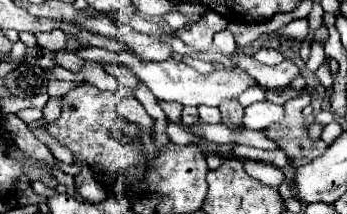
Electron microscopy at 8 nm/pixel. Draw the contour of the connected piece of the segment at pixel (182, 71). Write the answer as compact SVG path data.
M83 47L75 53L77 57L81 59L91 59L91 61L115 61L115 63L125 63L127 67L137 77L139 81L143 81L151 93L159 99L159 101L175 101L175 103L181 103L183 106L198 107L200 105L207 105L211 107L217 107L223 99L233 99L237 97L237 93L245 91L247 87L258 86L267 93L271 90L268 87L258 85L253 79L245 73L242 69L235 67L233 70L216 70L211 75L199 75L195 69L191 69L189 65L183 65L183 63L177 63L175 59L167 59L167 61L161 61L161 63L153 63L153 61L141 61L139 57L135 55L117 55L113 51L105 51L105 49L97 47Z

